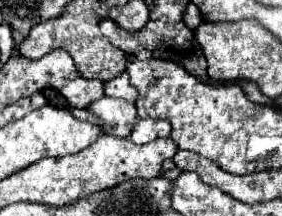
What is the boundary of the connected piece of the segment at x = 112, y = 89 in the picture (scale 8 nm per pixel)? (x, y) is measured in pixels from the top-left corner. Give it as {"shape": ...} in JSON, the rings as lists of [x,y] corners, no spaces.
{"shape":[[[121,72],[117,78],[105,82],[105,96],[123,98],[123,100],[135,104],[135,100],[137,100],[137,90],[131,86],[129,74],[127,74],[127,72]]]}

